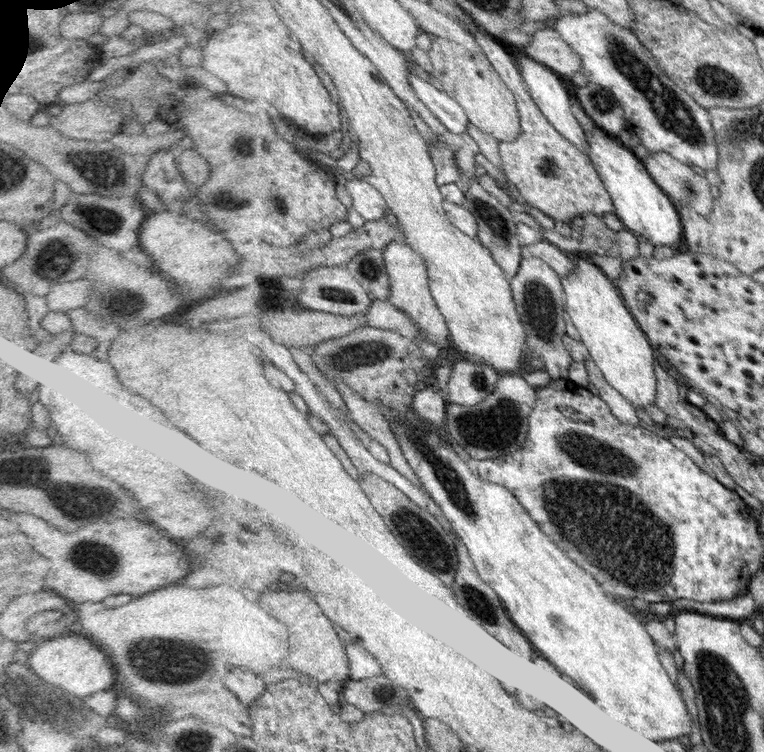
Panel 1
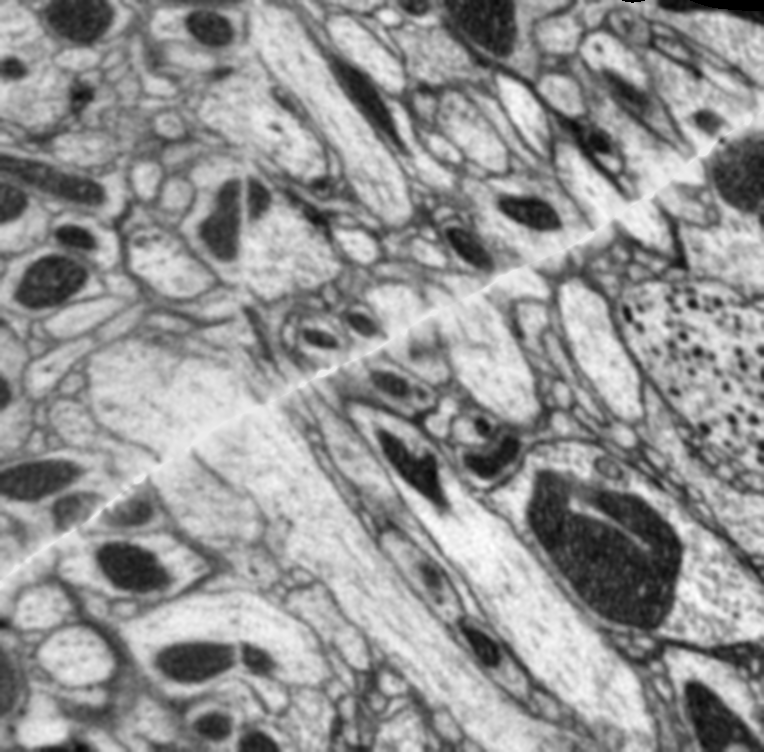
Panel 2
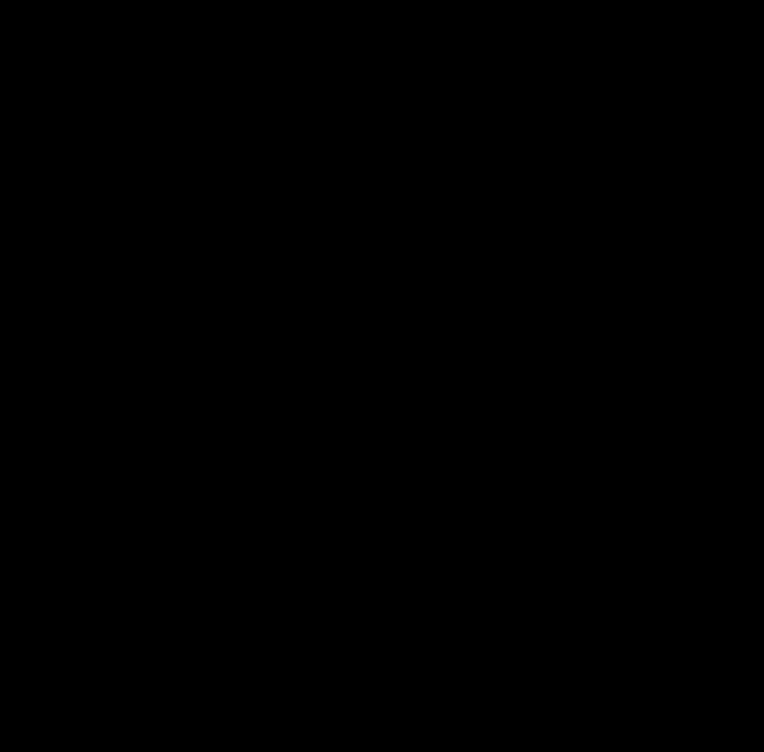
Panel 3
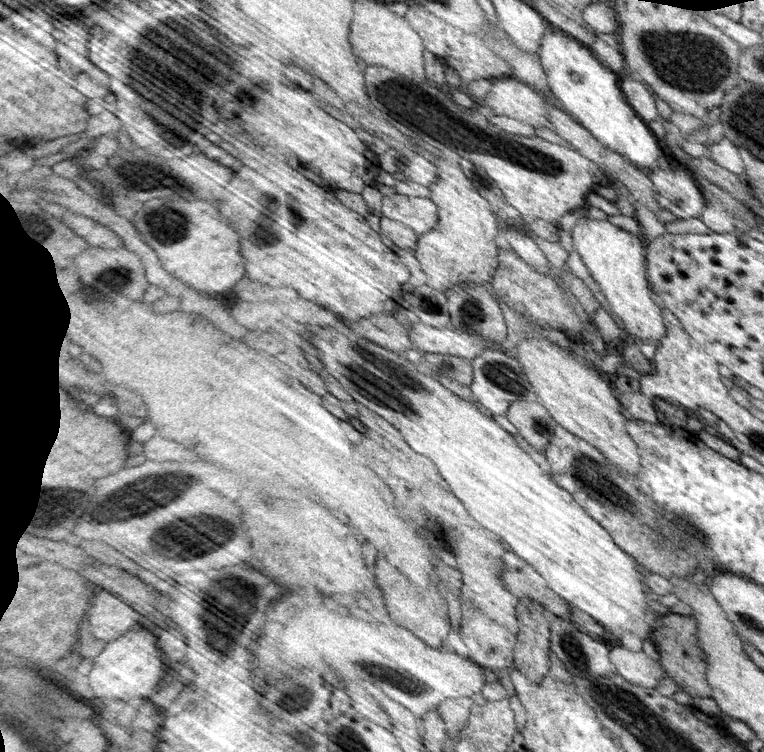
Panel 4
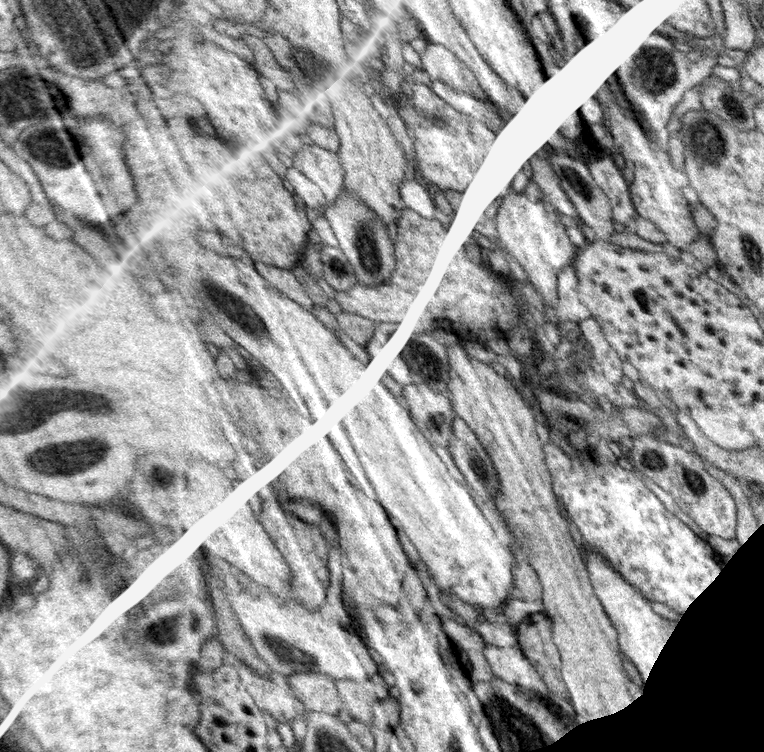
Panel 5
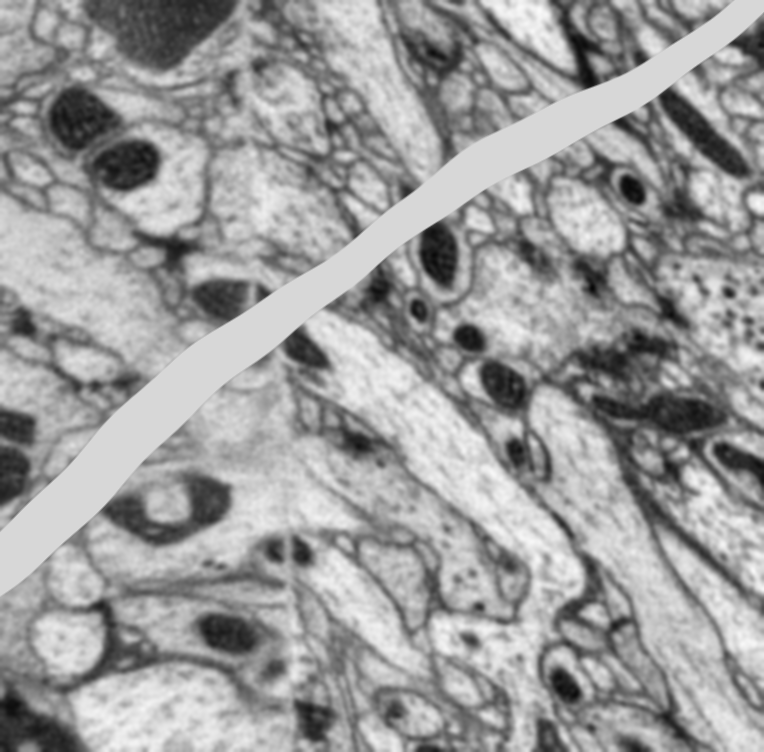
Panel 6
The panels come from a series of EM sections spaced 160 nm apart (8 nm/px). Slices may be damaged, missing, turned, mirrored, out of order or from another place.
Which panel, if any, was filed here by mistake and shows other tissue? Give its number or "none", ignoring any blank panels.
none

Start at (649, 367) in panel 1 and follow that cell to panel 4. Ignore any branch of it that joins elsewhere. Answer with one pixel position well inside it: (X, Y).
(618, 261)

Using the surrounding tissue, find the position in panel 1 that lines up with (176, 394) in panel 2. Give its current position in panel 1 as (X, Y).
(188, 361)

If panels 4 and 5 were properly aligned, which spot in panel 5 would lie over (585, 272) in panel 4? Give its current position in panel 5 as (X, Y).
(504, 260)

